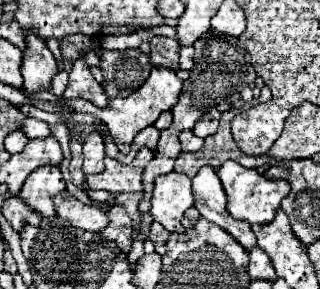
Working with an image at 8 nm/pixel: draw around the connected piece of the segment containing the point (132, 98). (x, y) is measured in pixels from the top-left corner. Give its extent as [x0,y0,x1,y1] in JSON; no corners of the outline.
[64,66,182,154]

